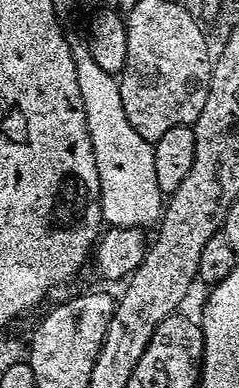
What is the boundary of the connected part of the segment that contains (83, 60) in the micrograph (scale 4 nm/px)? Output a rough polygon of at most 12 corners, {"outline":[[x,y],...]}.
{"outline":[[73,42],[101,220],[162,214],[154,146],[126,121],[119,78]]}

